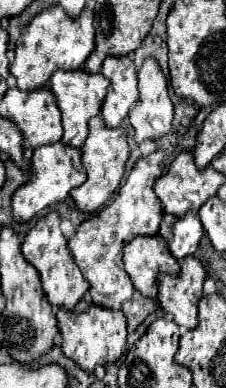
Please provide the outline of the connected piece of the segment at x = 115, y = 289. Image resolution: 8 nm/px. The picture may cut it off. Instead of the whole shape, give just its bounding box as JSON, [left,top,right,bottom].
[68,151,164,307]

